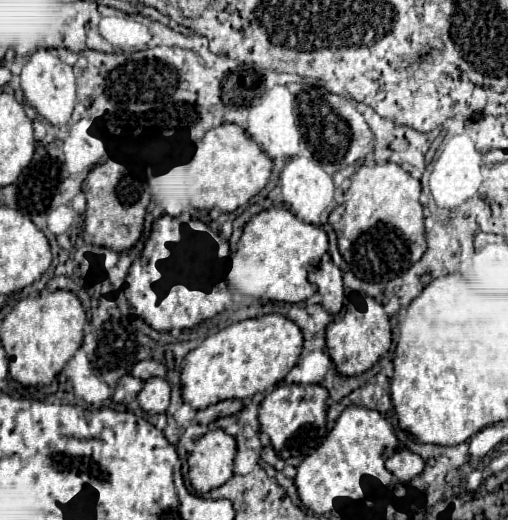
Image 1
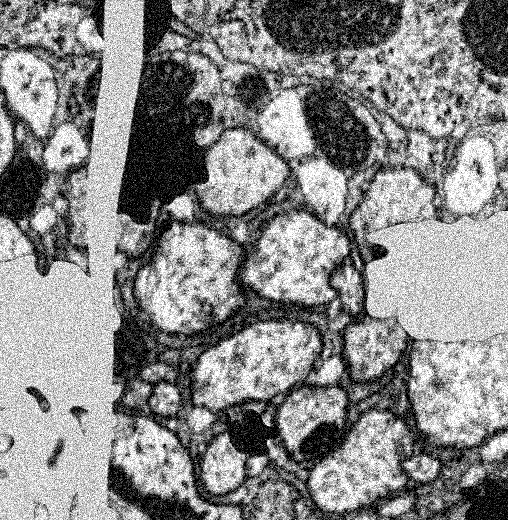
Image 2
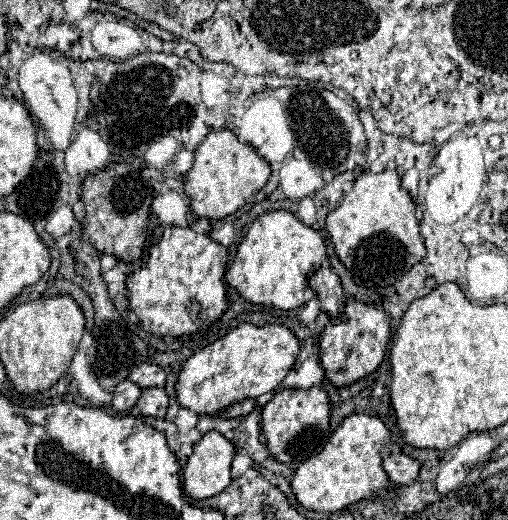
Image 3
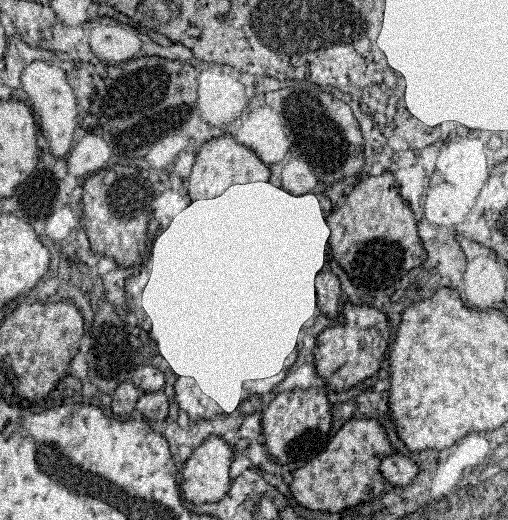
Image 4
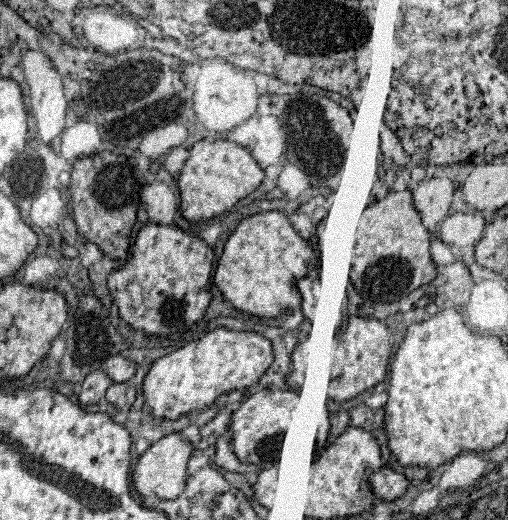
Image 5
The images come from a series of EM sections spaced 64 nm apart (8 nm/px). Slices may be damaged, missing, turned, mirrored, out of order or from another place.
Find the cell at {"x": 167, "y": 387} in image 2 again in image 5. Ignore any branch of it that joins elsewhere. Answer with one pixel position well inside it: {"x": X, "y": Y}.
{"x": 122, "y": 396}

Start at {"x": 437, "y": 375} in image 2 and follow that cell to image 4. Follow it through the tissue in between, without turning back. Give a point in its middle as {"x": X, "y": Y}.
{"x": 452, "y": 369}

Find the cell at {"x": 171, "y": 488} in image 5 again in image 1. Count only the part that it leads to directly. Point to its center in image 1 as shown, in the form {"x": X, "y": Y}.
{"x": 210, "y": 464}

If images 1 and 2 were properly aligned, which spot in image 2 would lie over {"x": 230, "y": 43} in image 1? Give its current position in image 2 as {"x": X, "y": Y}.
{"x": 244, "y": 44}

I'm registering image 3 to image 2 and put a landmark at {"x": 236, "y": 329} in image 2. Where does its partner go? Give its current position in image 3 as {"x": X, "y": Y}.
{"x": 222, "y": 328}

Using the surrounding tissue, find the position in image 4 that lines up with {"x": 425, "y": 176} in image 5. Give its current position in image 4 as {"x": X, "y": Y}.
{"x": 401, "y": 161}

